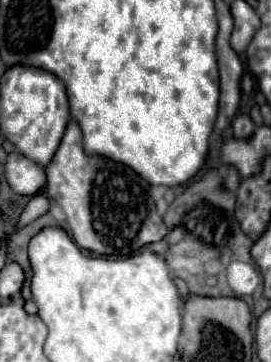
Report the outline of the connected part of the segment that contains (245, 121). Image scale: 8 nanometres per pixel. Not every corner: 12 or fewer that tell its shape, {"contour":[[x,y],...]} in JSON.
{"contour":[[237,115],[233,137],[249,139],[255,125],[249,115]]}

